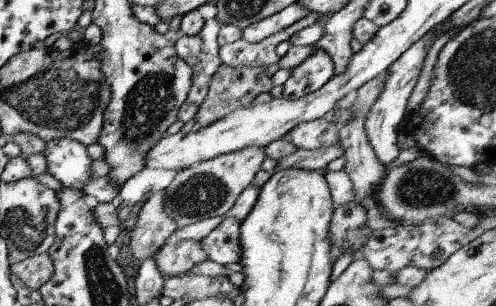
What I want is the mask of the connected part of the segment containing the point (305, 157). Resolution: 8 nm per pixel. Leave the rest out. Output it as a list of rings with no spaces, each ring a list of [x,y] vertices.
[[[340,142],[333,144],[326,148],[319,148],[314,150],[295,150],[293,153],[278,159],[277,170],[287,168],[297,168],[304,170],[318,170],[325,168],[327,163],[331,163],[333,159],[341,156],[344,152]]]

